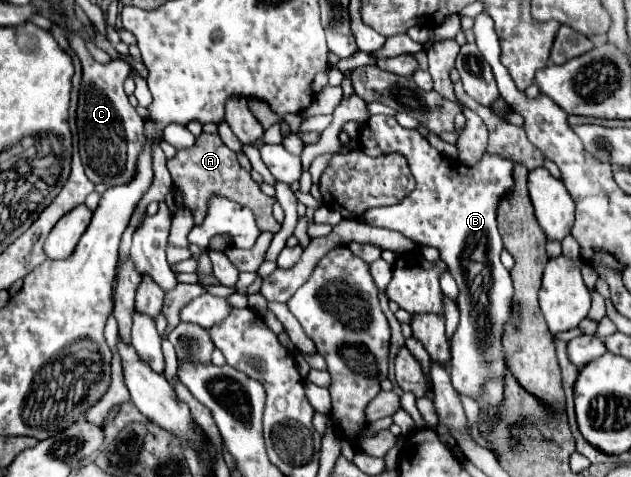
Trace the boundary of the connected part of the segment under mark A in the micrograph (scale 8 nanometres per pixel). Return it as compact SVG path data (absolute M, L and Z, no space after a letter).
M202 134L200 138L196 138L196 144L188 150L178 150L178 154L168 160L168 170L172 174L172 182L174 182L174 188L176 192L180 192L180 198L182 198L182 204L192 212L195 224L197 220L206 216L206 198L210 192L222 192L226 198L242 204L242 206L248 206L254 216L256 216L256 224L264 230L270 230L270 232L278 232L280 230L280 224L274 220L272 216L272 204L276 202L274 198L266 196L260 186L252 180L250 172L246 172L238 158L236 158L236 152L232 152L222 140L218 134Z

